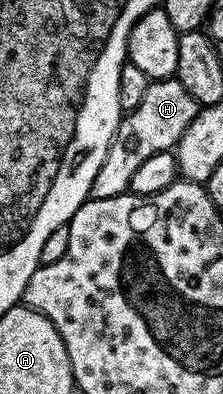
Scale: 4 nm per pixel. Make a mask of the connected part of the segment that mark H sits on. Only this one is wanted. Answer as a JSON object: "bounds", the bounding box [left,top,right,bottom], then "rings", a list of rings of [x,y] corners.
{"bounds":[91,79,198,199],"rings":[[[157,79],[149,82],[146,97],[142,97],[142,105],[138,109],[127,112],[112,138],[110,149],[106,153],[106,161],[98,169],[98,177],[92,182],[91,198],[105,199],[118,197],[131,188],[134,172],[138,165],[146,161],[146,157],[154,157],[159,151],[172,151],[180,142],[182,133],[194,121],[198,104],[177,79]]]}

